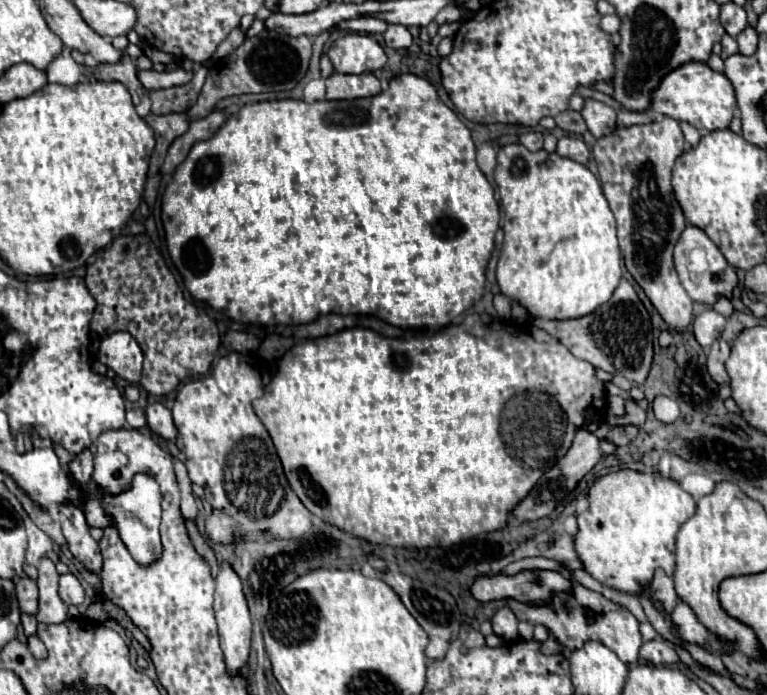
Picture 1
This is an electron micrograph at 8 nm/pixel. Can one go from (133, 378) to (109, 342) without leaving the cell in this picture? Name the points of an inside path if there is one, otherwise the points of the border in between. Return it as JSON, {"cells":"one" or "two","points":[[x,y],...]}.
{"cells":"one","points":[[122,363]]}

